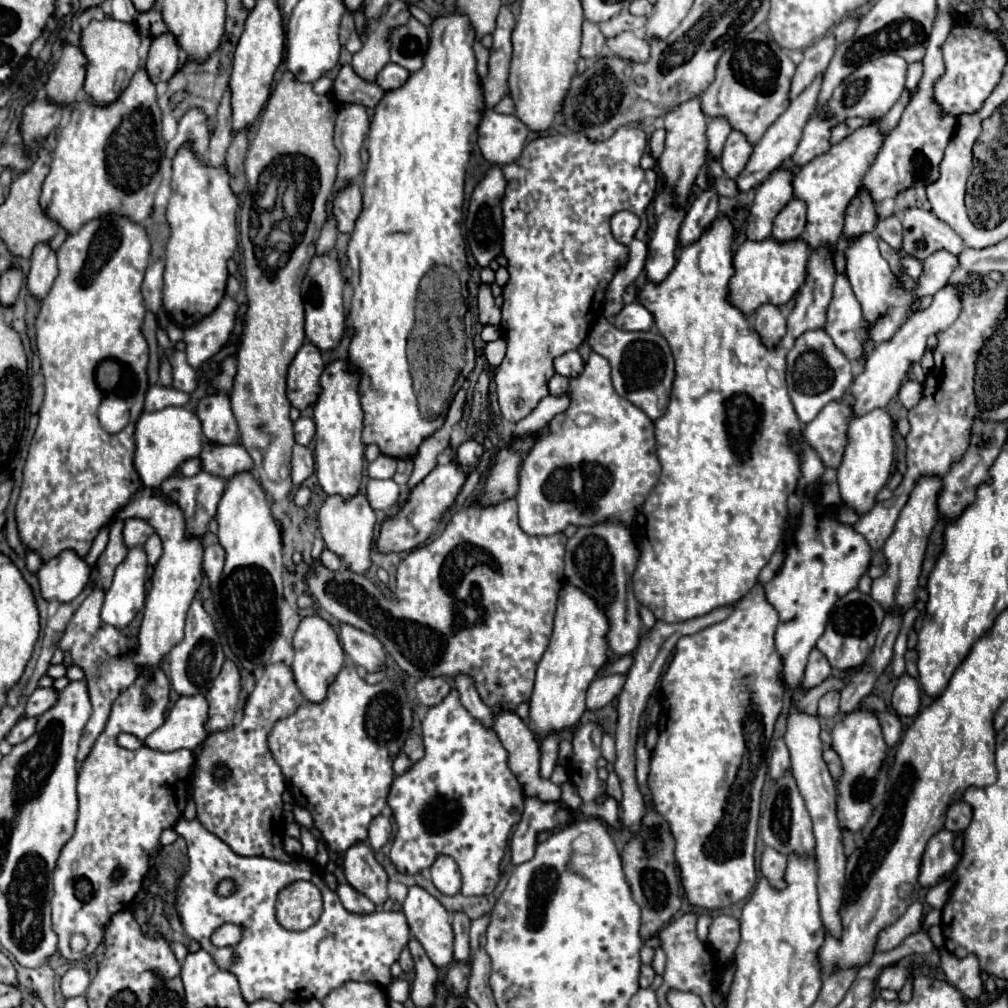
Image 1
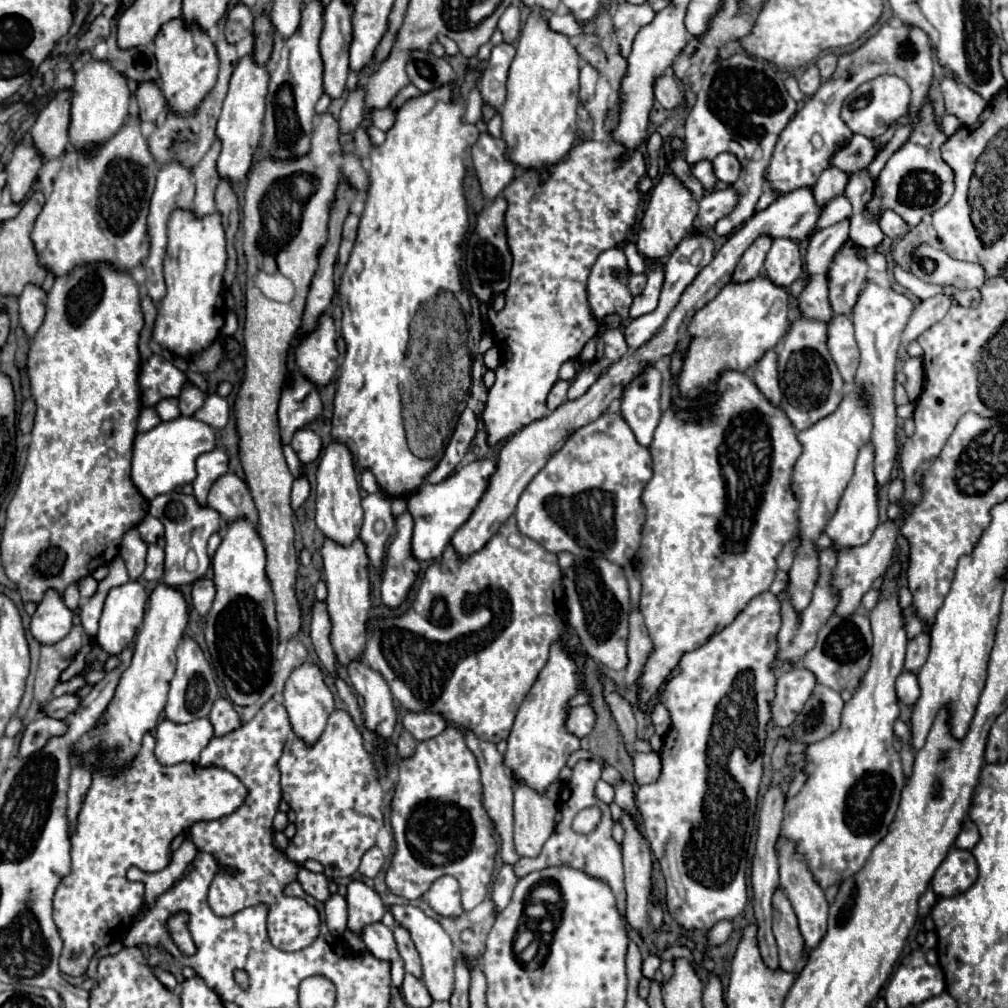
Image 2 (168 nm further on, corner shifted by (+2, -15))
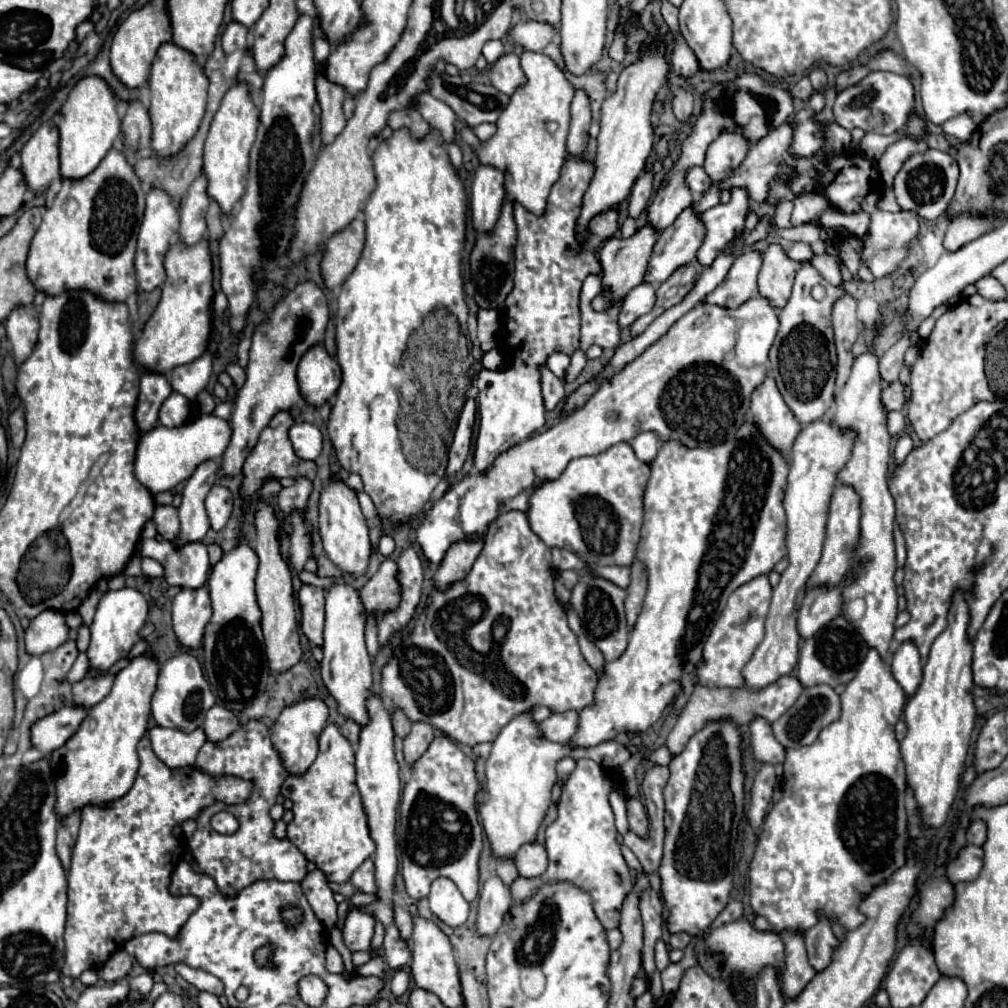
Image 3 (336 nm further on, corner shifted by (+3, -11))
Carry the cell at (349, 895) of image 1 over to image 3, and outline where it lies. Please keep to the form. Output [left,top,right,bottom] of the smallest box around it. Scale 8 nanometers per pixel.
[383,925,411,969]

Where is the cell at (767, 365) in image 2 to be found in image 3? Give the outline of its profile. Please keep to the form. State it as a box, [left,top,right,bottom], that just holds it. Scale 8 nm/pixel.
[751,375,801,455]

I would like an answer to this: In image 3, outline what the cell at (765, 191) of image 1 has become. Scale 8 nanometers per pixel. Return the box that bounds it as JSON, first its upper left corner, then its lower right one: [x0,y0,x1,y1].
[705,251,761,307]

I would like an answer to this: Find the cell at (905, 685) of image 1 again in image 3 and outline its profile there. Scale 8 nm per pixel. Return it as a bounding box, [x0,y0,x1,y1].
[891,643,923,697]

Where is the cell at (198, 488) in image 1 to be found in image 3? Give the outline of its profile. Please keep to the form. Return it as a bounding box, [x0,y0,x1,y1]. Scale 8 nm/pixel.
[141,541,211,589]

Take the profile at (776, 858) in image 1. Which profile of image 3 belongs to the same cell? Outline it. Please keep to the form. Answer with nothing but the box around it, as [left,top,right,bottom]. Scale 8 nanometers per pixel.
[779,929,815,999]

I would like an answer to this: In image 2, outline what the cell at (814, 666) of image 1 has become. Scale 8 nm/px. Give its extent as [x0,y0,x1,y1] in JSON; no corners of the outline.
[770,667,816,727]

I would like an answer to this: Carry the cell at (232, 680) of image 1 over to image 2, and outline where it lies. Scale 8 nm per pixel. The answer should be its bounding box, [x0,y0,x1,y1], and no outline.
[210,697,242,737]

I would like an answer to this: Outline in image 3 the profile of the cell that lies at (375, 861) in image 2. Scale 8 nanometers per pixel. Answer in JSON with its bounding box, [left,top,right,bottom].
[351,859,377,893]

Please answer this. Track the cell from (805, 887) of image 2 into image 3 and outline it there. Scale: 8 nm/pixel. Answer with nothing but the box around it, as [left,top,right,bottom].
[805,917,839,971]

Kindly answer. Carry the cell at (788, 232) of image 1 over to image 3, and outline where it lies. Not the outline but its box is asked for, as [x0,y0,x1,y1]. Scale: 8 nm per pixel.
[759,245,805,307]

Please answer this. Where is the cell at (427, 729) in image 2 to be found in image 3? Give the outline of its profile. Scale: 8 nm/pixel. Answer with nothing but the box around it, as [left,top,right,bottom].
[403,721,435,763]

